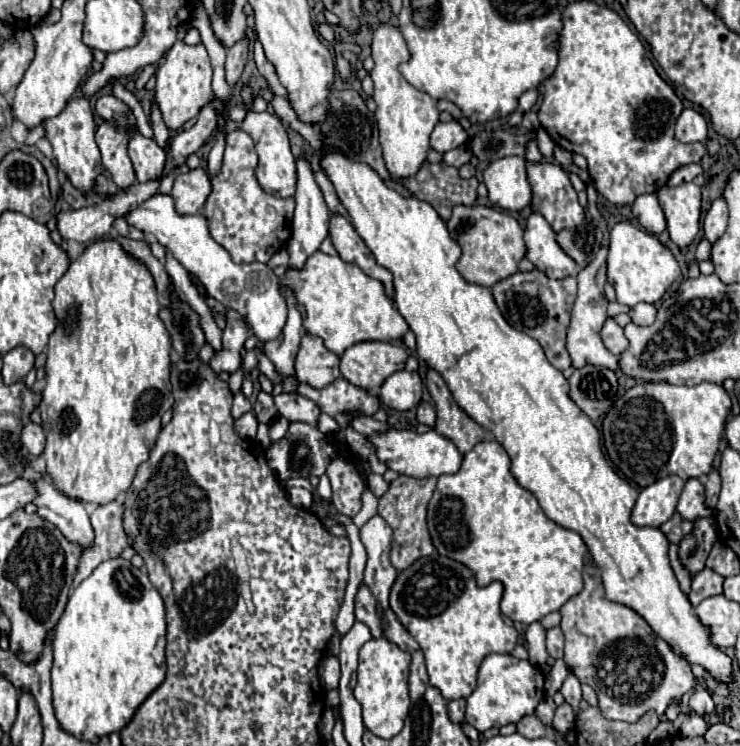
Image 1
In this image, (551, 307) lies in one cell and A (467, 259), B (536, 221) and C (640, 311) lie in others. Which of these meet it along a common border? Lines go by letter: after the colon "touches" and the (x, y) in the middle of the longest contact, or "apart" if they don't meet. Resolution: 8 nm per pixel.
A: touches (503, 278)
B: touches (550, 277)
C: apart

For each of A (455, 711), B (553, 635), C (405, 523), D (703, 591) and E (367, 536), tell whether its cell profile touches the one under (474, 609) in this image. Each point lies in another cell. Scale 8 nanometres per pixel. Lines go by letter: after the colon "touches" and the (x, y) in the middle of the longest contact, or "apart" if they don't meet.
A: touches (457, 699)
B: apart
C: touches (416, 561)
D: apart
E: touches (390, 589)

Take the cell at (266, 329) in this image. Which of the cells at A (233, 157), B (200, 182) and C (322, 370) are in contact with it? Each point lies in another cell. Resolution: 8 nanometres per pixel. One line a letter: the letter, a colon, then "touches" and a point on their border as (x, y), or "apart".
A: touches (225, 248)
B: touches (180, 213)
C: apart

